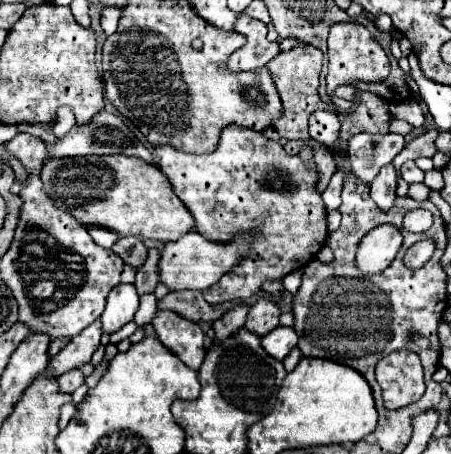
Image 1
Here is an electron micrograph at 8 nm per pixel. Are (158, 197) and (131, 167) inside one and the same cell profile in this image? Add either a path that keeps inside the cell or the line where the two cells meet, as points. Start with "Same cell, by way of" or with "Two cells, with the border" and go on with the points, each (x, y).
Same cell, by way of (139, 185)

